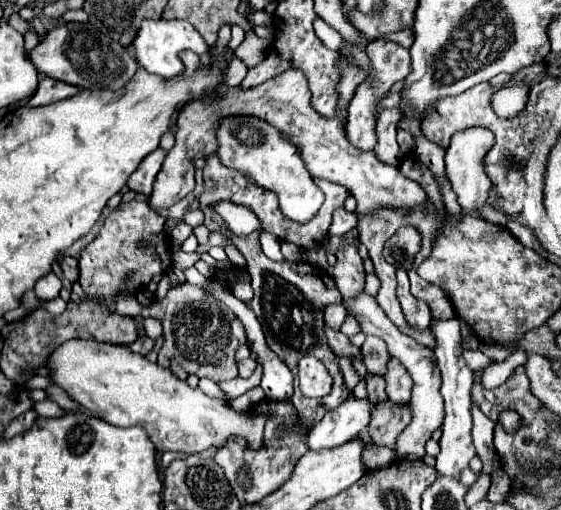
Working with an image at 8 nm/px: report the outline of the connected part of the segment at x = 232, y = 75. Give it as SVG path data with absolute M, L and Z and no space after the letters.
M235 57L225 72L225 83L230 87L238 86L247 74L248 68L244 62Z

